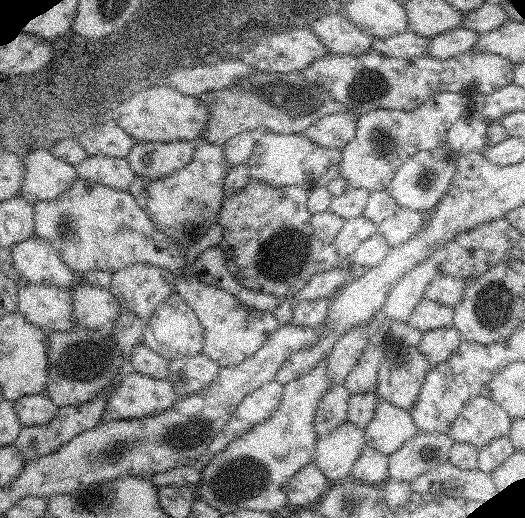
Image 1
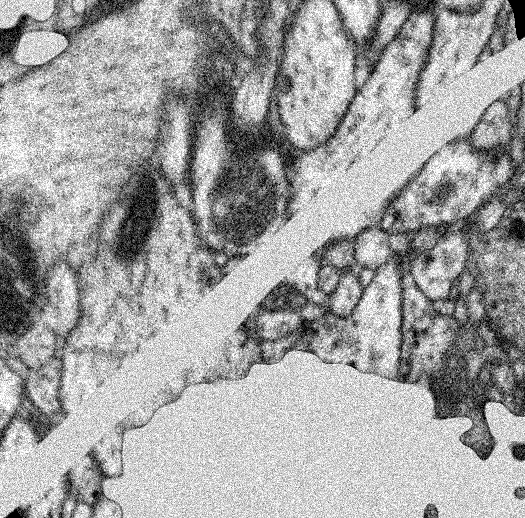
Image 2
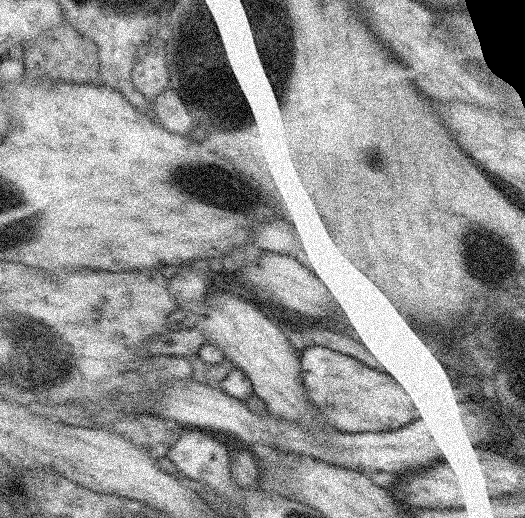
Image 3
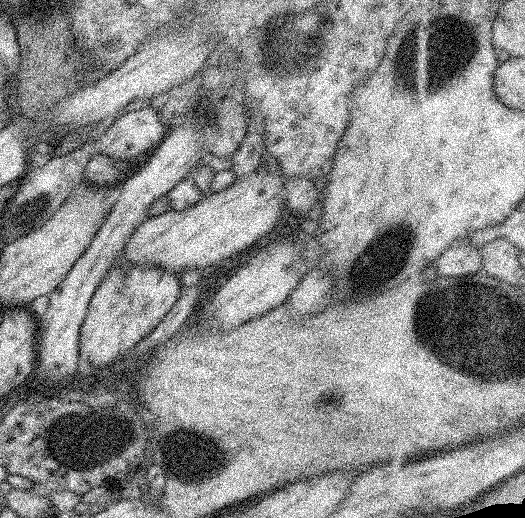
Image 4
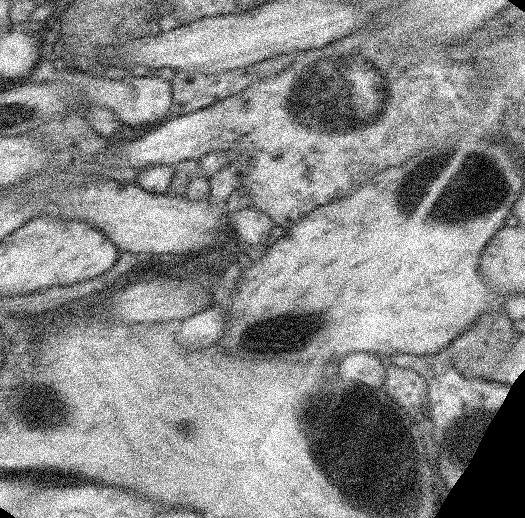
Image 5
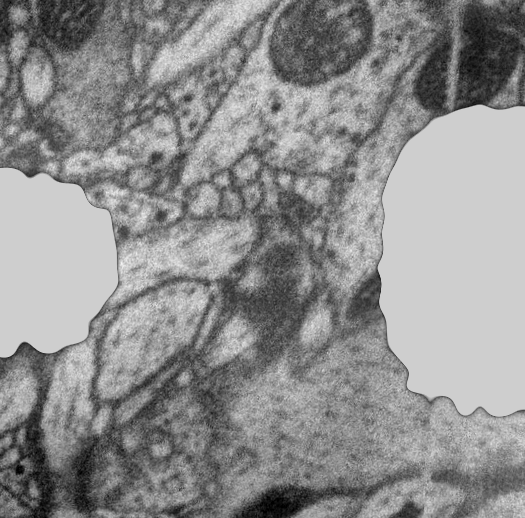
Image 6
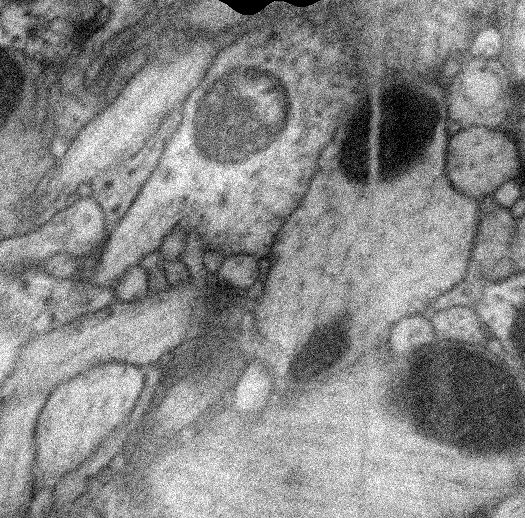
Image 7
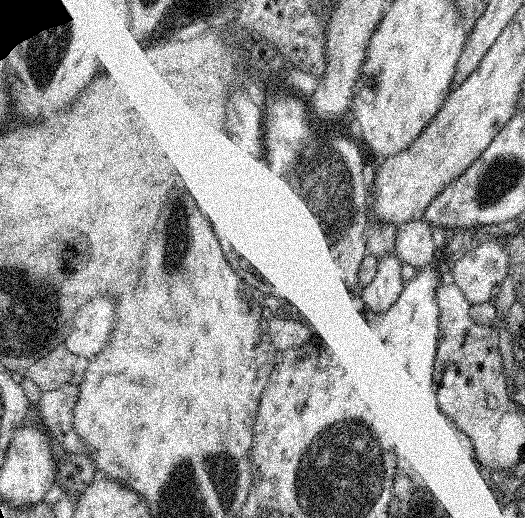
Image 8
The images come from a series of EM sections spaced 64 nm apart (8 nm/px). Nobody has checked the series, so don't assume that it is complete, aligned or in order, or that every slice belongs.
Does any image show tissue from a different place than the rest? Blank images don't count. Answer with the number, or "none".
1

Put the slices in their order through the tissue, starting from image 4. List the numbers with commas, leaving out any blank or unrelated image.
4, 3, 5, 7, 6, 2, 8

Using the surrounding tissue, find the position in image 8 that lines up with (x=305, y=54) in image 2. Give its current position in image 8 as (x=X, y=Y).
(x=398, y=57)

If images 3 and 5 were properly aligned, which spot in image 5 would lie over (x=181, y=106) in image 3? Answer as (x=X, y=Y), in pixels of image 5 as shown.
(x=362, y=379)

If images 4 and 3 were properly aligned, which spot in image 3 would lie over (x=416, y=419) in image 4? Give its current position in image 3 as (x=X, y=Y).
(x=358, y=76)

